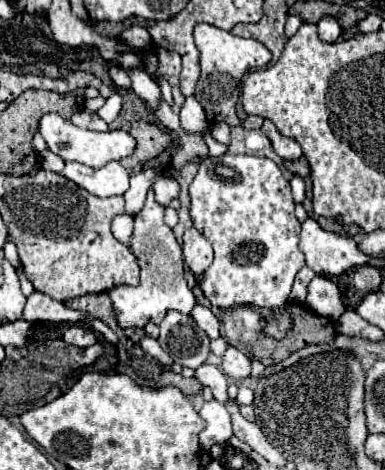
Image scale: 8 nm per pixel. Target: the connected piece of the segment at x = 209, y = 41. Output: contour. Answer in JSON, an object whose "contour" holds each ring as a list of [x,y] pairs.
{"contour":[[[197,24],[195,26],[195,44],[201,52],[201,78],[197,82],[195,98],[201,102],[207,114],[207,122],[227,122],[229,126],[245,126],[245,128],[261,128],[261,116],[247,116],[241,120],[235,114],[235,104],[239,98],[239,84],[247,70],[267,66],[271,60],[271,52],[257,40],[235,36],[227,30],[215,28],[211,24]]]}

